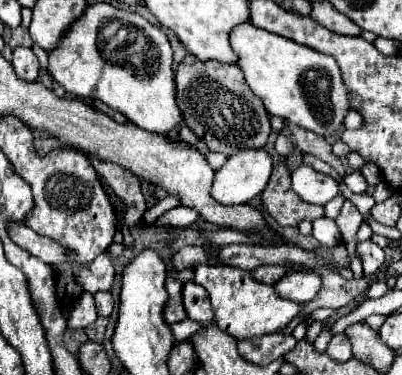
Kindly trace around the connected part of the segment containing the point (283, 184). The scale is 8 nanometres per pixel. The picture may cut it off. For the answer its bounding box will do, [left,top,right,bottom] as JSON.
[262,162,324,226]

